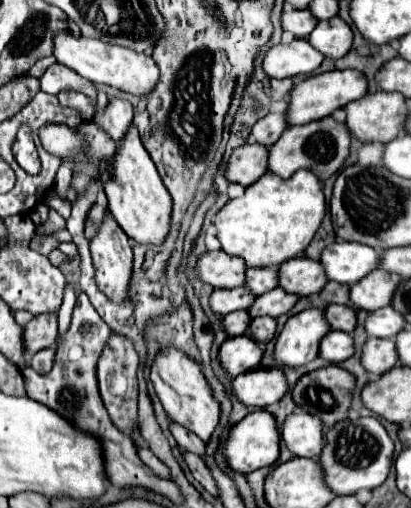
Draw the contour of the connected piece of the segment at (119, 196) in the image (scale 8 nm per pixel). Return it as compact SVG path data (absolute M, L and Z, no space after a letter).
M133 127L129 131L129 137L123 141L121 153L113 155L109 161L109 179L103 183L103 189L109 199L109 211L119 223L119 227L125 231L129 239L135 243L145 245L161 245L171 229L171 195L165 189L149 153L145 153L145 147L139 141L139 133Z

